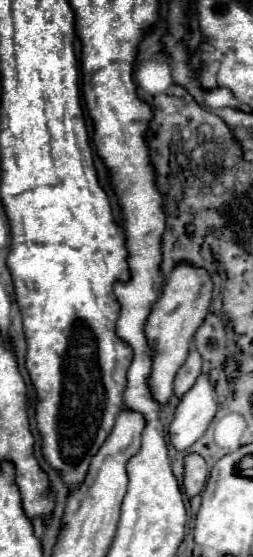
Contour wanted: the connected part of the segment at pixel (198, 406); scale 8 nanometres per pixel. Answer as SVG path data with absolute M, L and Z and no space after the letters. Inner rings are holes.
M200 374L192 390L184 394L174 412L174 420L170 422L168 430L170 444L180 452L188 450L196 440L202 438L216 414L216 408L214 386L208 374Z

